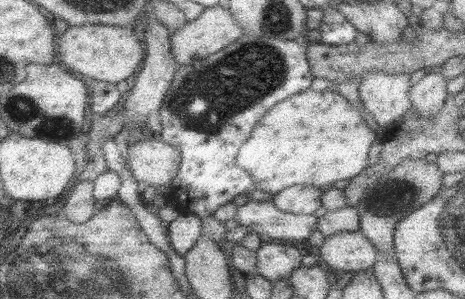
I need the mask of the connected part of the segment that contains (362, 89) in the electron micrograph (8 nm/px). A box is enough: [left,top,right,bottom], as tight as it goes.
[357,72,411,136]

